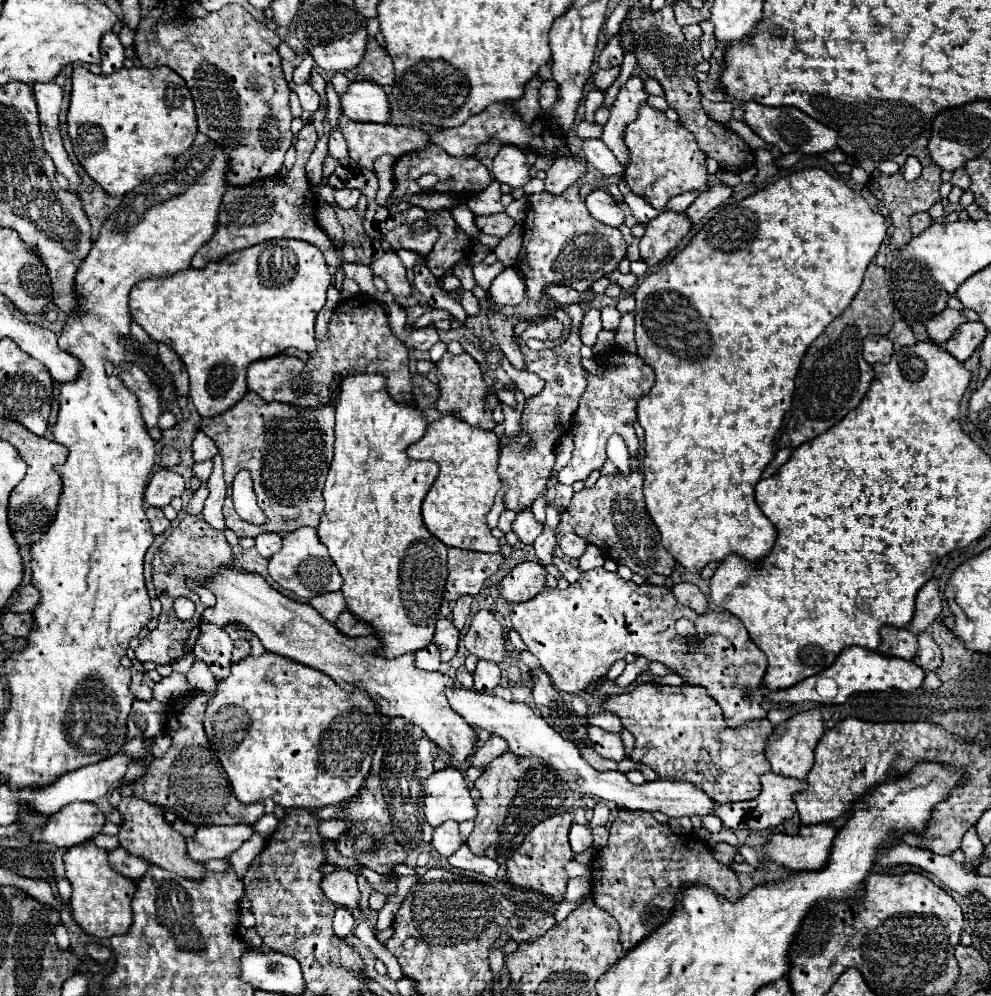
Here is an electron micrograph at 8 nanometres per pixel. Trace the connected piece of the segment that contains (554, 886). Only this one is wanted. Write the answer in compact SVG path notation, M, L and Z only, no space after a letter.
M564 813L564 815L548 817L540 825L536 825L528 833L528 837L524 837L518 851L506 861L506 867L508 867L506 883L510 883L516 889L522 889L522 891L540 893L546 899L550 899L550 903L558 905L564 899L566 883L568 883L564 865L574 857L570 843L568 843L568 831L572 827L572 821L574 821L572 813Z

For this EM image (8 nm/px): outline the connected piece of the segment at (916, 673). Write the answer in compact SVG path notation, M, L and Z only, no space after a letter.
M848 647L844 649L832 667L824 669L822 673L808 677L800 681L798 685L792 685L790 689L780 691L778 695L768 693L768 689L762 689L762 693L772 701L816 701L820 705L842 704L852 693L866 693L866 691L886 691L886 689L898 689L898 691L914 691L922 685L924 671L914 665L912 661L896 659L896 657L884 657L876 651L864 649L864 647Z

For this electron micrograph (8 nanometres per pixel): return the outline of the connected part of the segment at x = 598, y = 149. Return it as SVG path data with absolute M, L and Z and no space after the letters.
M586 139L582 153L590 165L594 165L598 171L602 171L606 177L610 175L624 175L624 167L618 163L618 159L612 155L612 151L600 141L600 139Z

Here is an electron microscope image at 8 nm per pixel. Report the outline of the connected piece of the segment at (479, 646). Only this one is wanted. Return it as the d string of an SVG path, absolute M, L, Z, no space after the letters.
M478 611L464 635L464 645L478 659L502 663L506 657L506 643L502 633L502 625L490 611Z

